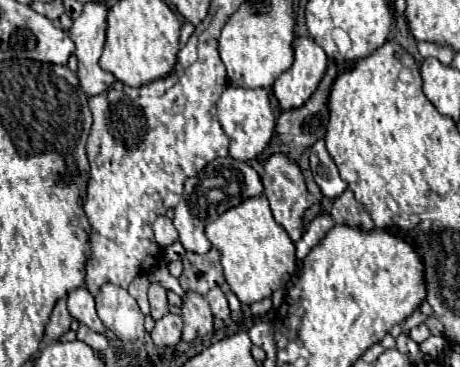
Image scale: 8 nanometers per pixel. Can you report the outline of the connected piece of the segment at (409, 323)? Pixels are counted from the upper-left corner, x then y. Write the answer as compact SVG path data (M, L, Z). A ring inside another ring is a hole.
M416 310L411 315L411 317L409 317L404 322L402 322L401 325L402 325L403 333L405 333L406 335L409 335L410 329L425 322L426 318L427 318L426 315L421 313L419 310Z

